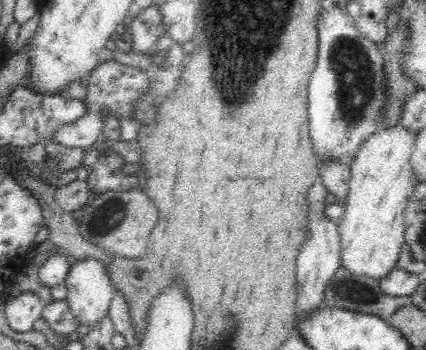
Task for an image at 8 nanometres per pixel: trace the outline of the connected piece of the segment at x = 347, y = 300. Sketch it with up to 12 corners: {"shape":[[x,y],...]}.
{"shape":[[338,267],[323,305],[388,322],[406,300]]}

